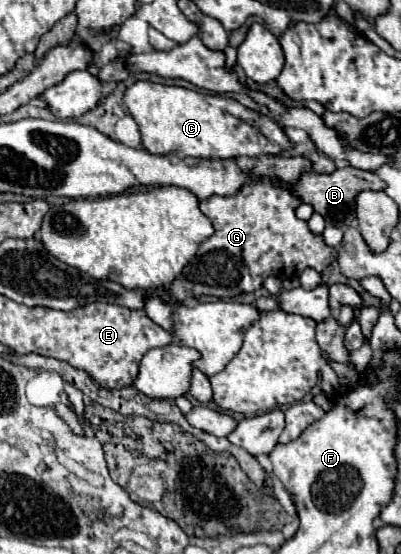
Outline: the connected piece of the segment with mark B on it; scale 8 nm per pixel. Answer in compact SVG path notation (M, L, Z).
M343 167L337 169L331 175L319 175L319 173L305 173L295 185L285 185L289 187L293 193L297 193L301 197L303 203L311 203L313 209L317 213L321 213L327 221L327 225L335 225L335 227L347 227L351 219L355 219L355 197L361 191L385 191L385 181L381 181L375 173L371 171L361 171L355 167Z

